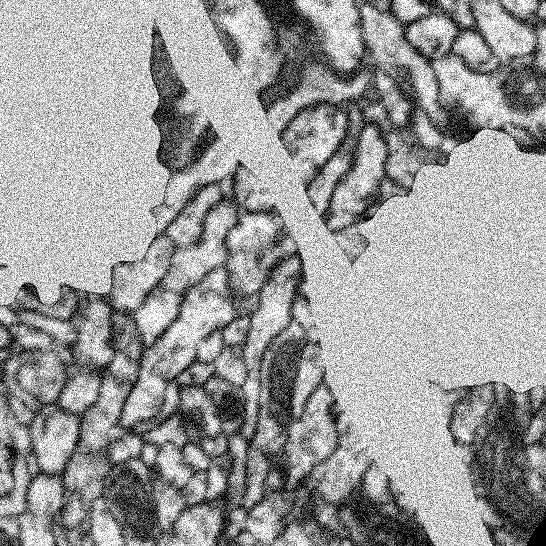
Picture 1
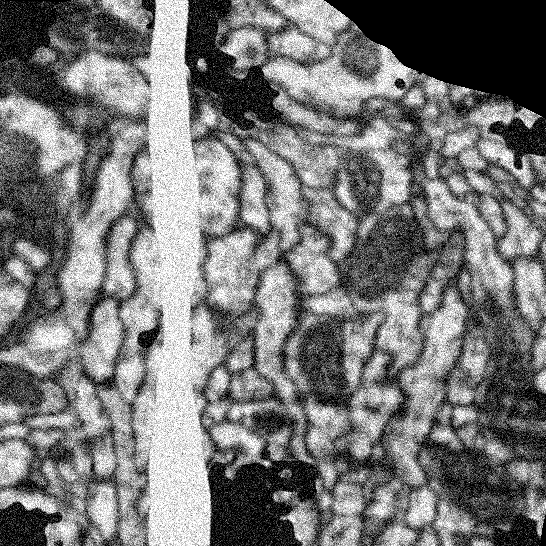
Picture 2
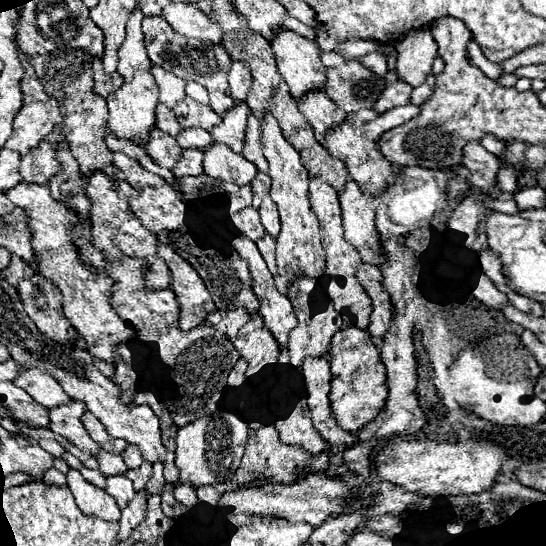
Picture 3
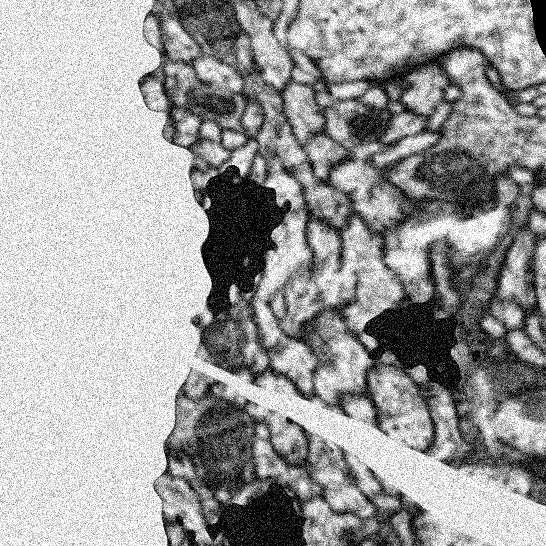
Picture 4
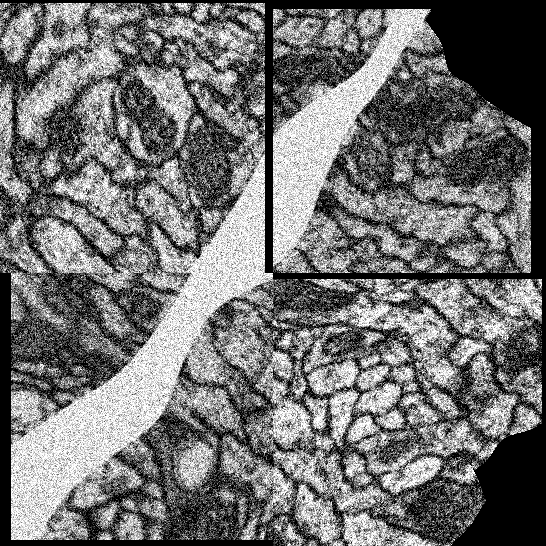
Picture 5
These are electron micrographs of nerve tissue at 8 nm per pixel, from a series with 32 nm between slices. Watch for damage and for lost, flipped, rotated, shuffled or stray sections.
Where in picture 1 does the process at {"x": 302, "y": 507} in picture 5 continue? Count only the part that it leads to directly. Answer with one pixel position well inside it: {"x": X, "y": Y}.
{"x": 55, "y": 436}

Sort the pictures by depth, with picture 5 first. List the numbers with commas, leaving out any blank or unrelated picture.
5, 4, 3, 2, 1

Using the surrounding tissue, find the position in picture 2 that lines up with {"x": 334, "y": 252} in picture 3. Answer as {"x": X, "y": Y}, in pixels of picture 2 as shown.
{"x": 143, "y": 319}

